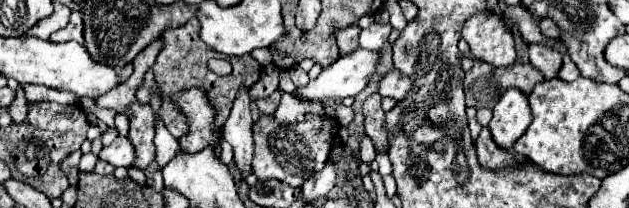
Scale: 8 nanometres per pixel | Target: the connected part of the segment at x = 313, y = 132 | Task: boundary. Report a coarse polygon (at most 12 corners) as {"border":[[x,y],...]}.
{"border":[[335,119],[253,123],[251,171],[301,187],[329,161]]}

